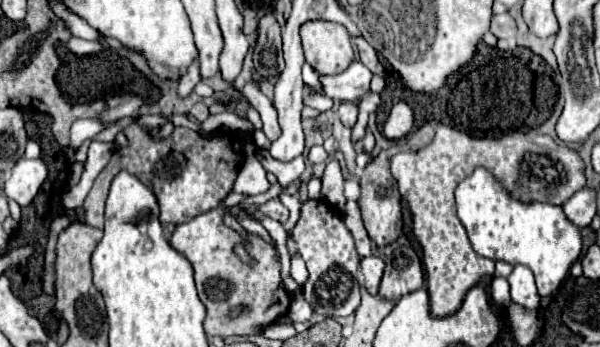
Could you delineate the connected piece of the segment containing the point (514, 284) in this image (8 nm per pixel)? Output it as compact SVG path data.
M514 265L514 271L508 275L508 283L510 283L510 295L512 295L514 303L518 303L526 309L538 309L540 295L536 291L534 275L528 267Z

